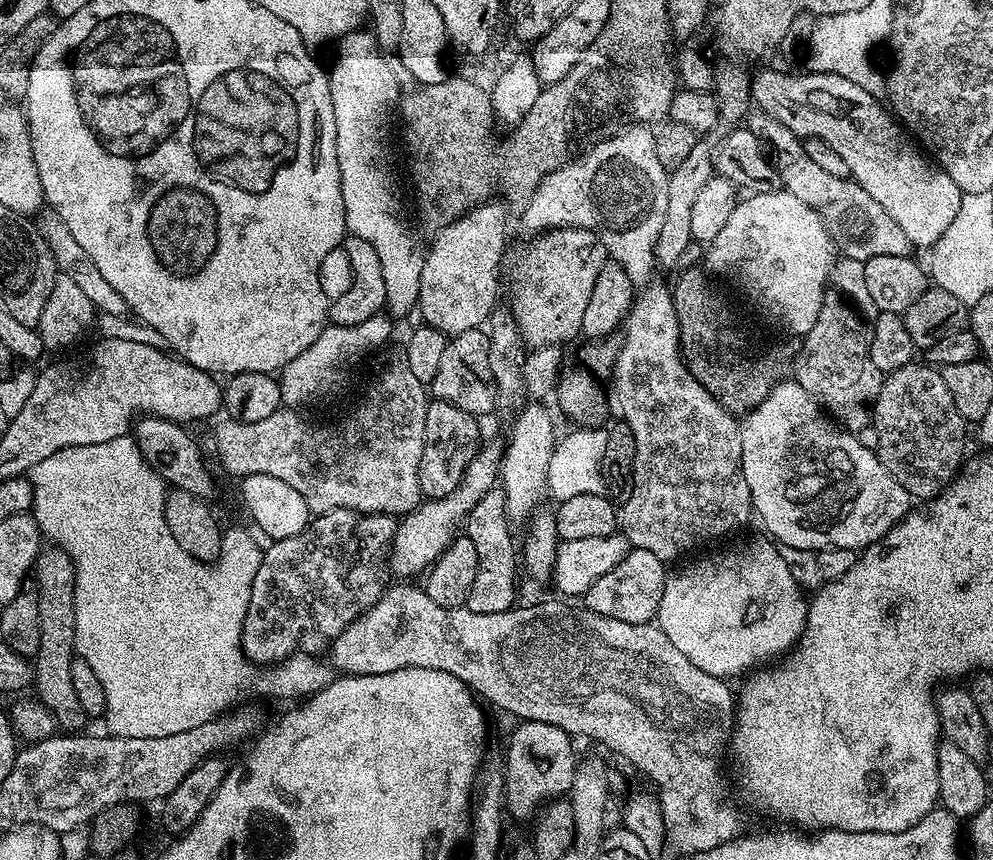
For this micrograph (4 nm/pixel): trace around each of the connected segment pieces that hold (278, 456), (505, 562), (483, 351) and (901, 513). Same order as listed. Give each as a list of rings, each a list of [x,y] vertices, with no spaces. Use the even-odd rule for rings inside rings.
[[[396,354],[373,378],[356,409],[337,424],[311,424],[287,406],[270,418],[262,418],[262,422],[244,424],[228,418],[216,428],[216,456],[235,478],[250,474],[282,478],[306,498],[312,514],[345,508],[403,518],[422,503],[418,466],[429,403],[426,385],[408,369],[403,355]]]
[[[500,486],[491,488],[466,517],[466,534],[470,542],[474,542],[474,550],[478,554],[478,574],[474,574],[474,586],[470,586],[466,605],[474,614],[507,612],[517,603],[518,554],[512,546],[512,531],[514,528],[508,518],[504,489]]]
[[[475,328],[449,339],[446,351],[442,353],[442,359],[438,365],[438,374],[434,374],[432,379],[430,392],[435,399],[450,402],[477,418],[484,418],[487,412],[495,410],[498,389],[490,370],[487,331]]]
[[[785,378],[776,384],[756,407],[743,413],[739,425],[742,474],[752,495],[752,507],[777,545],[785,544],[814,553],[824,548],[865,549],[908,515],[908,492],[894,479],[890,470],[882,466],[880,457],[860,441],[859,435],[833,423],[816,399],[802,390],[795,379]]]

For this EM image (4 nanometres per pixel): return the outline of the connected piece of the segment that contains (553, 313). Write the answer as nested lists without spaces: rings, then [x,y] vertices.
[[[549,228],[539,233],[512,264],[512,281],[507,281],[508,304],[525,345],[541,348],[543,344],[564,346],[567,340],[581,335],[582,318],[594,278],[606,263],[604,244],[585,228]]]

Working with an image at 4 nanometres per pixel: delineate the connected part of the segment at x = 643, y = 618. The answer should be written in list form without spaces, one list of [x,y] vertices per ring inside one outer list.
[[[632,548],[614,566],[614,570],[606,570],[594,586],[584,593],[582,597],[583,607],[592,612],[602,614],[606,618],[618,618],[618,622],[630,622],[631,624],[651,624],[656,620],[656,611],[662,602],[662,590],[666,579],[665,561],[658,559],[650,550]]]

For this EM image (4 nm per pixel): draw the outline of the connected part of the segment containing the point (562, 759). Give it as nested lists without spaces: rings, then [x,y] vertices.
[[[526,720],[515,725],[512,737],[508,740],[508,756],[504,760],[504,806],[509,817],[516,820],[531,821],[542,805],[550,800],[567,797],[572,791],[572,783],[576,777],[578,759],[572,749],[573,737],[558,726],[550,726],[546,722]]]

